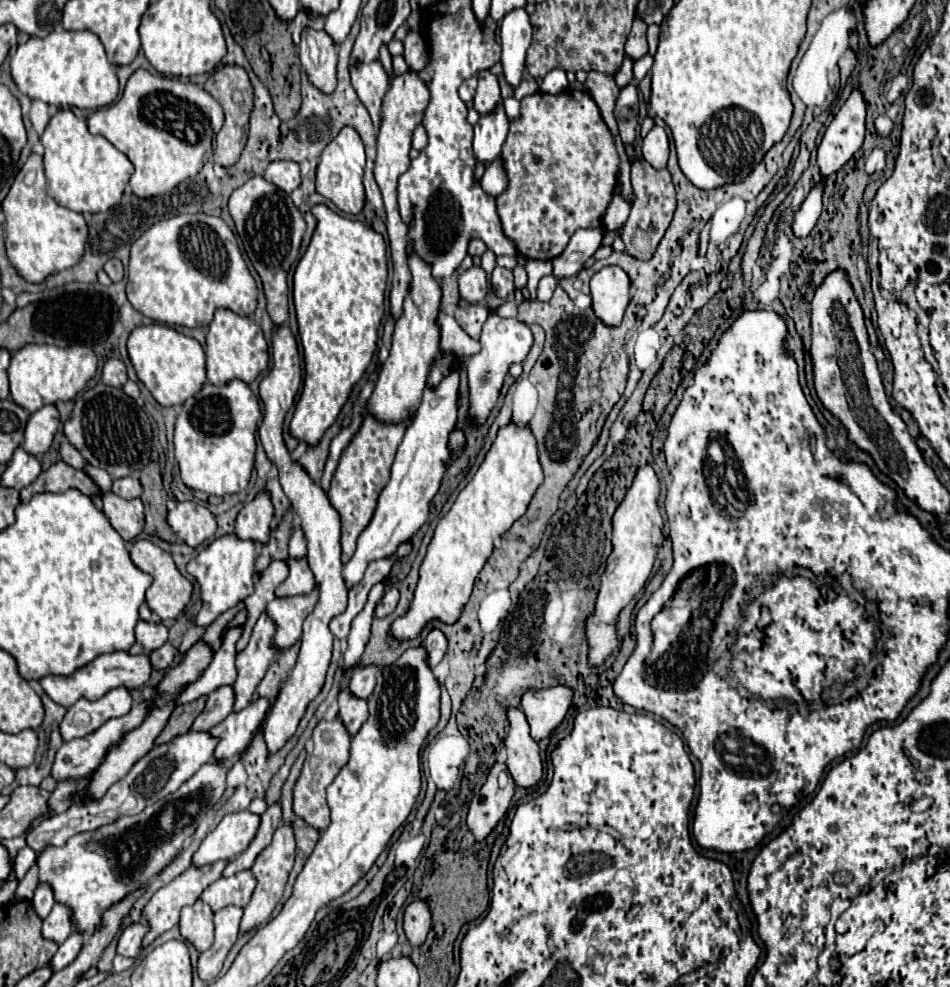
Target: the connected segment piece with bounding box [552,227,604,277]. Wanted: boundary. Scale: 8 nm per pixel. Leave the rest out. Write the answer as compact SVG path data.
M580 229L572 235L568 247L564 249L562 255L558 255L552 265L554 265L554 275L556 277L572 277L576 275L582 265L596 253L600 247L600 241L604 237L604 231L598 229Z

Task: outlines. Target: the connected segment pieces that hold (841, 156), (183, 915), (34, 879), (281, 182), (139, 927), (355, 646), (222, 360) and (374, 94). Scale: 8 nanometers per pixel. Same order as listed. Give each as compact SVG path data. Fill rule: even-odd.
M854 91L850 99L844 103L844 107L838 111L834 121L828 125L818 145L818 167L822 175L838 171L862 147L864 119L866 119L864 99L858 91Z
M196 901L180 911L180 933L198 951L206 951L214 943L214 913L204 901Z
M34 863L30 867L30 871L26 873L26 877L20 881L18 889L16 889L16 899L32 899L34 891L38 887L38 863Z
M272 161L264 171L264 179L290 195L300 187L300 167L292 161Z
M132 923L128 925L118 941L118 953L122 957L136 957L142 951L142 939L148 933L148 923Z
M378 583L376 587L372 587L372 591L368 595L368 603L360 611L360 615L356 615L356 619L352 621L352 629L348 635L348 649L344 653L344 669L352 669L352 663L356 663L356 659L360 659L360 655L370 639L370 621L374 617L374 607L384 593L384 587L386 587L386 583Z
M218 309L206 331L206 373L214 385L224 385L232 379L252 383L268 367L268 345L258 323L248 317L240 317L230 309Z
M380 61L376 63L358 63L358 67L350 69L352 87L356 89L360 101L368 109L374 127L378 129L382 123L382 99L388 91L388 75Z

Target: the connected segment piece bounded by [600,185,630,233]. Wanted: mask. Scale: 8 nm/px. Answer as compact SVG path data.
M622 185L616 187L616 193L614 193L614 199L612 203L608 205L608 209L604 211L602 215L602 221L600 221L600 227L606 231L606 233L616 233L624 227L626 219L628 219L628 213L630 213L630 205L622 199L620 195L622 191Z

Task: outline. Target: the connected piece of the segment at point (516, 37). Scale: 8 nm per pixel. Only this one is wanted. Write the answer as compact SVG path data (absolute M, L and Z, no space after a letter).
M526 9L510 11L500 23L502 37L502 67L506 81L518 85L522 79L526 49L532 41L532 23Z

